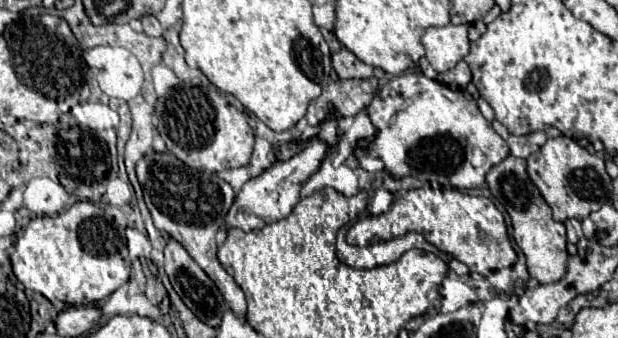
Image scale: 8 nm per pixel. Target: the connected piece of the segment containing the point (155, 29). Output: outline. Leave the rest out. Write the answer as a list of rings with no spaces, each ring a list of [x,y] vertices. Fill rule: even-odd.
[[[143,16],[141,24],[143,24],[143,32],[147,36],[161,36],[163,34],[163,28],[155,16]]]

